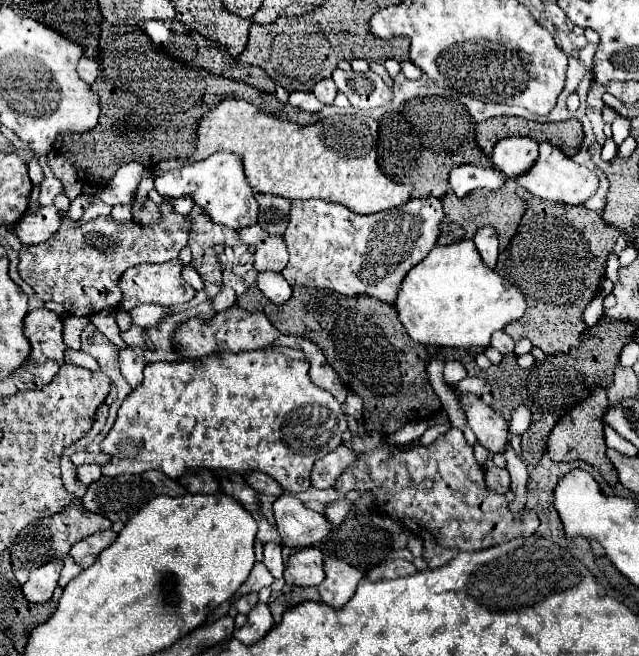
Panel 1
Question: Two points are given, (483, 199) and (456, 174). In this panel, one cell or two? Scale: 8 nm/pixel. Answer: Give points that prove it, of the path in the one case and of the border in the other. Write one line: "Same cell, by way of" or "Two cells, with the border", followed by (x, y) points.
Two cells, with the border (450, 191), (454, 192), (457, 198), (465, 197), (468, 193), (481, 188), (495, 191), (500, 189), (502, 185), (505, 185), (507, 178)

